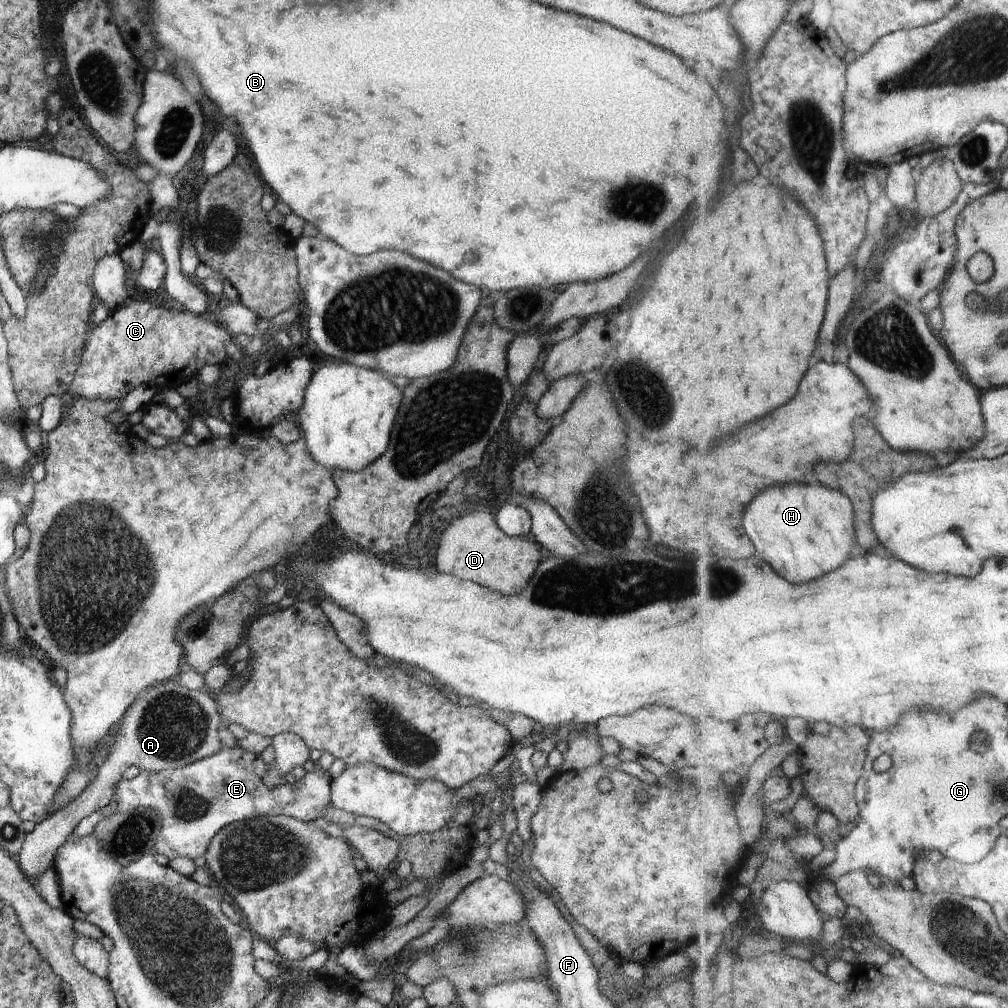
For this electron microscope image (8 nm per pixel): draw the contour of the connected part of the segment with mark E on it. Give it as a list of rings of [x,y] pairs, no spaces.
[[[234,747],[217,752],[215,755],[199,760],[181,769],[168,769],[160,772],[140,771],[131,780],[125,780],[113,787],[114,801],[118,802],[115,813],[127,813],[140,807],[152,807],[161,814],[162,825],[154,853],[164,854],[166,858],[186,857],[196,860],[207,851],[211,840],[216,833],[227,824],[246,820],[260,815],[283,815],[297,818],[303,821],[323,822],[323,812],[332,806],[330,802],[331,776],[328,769],[319,767],[318,761],[314,761],[312,772],[306,773],[298,780],[289,780],[285,784],[268,788],[264,785],[264,776],[272,765],[266,763],[260,755],[253,756],[242,747]]]

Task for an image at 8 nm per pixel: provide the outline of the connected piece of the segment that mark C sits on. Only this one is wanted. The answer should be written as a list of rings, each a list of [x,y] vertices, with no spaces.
[[[136,300],[127,302],[87,334],[87,340],[76,369],[73,381],[68,388],[67,398],[83,396],[85,399],[120,399],[137,386],[147,384],[157,389],[176,389],[177,386],[196,378],[198,371],[206,365],[229,365],[230,358],[226,346],[234,337],[228,329],[213,319],[209,313],[195,315],[188,309],[177,311],[164,306],[152,306],[150,302]]]

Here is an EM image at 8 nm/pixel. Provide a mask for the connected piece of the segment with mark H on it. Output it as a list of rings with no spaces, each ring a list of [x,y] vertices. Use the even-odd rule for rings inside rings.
[[[788,483],[768,488],[748,507],[744,526],[747,536],[755,542],[758,554],[768,561],[786,580],[803,585],[818,581],[830,573],[842,569],[860,552],[856,536],[857,508],[855,502],[841,490],[823,485]]]

